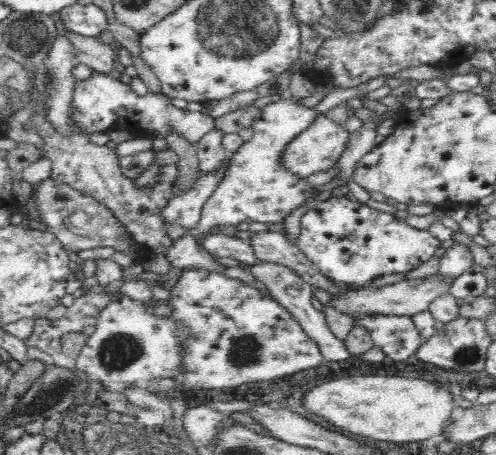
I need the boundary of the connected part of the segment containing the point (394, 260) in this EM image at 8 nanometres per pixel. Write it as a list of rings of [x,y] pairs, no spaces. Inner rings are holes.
[[[333,196],[303,214],[296,245],[327,278],[346,286],[365,288],[367,283],[382,275],[411,272],[421,267],[433,257],[441,240],[428,228],[413,228],[395,214],[373,209],[345,196]]]

